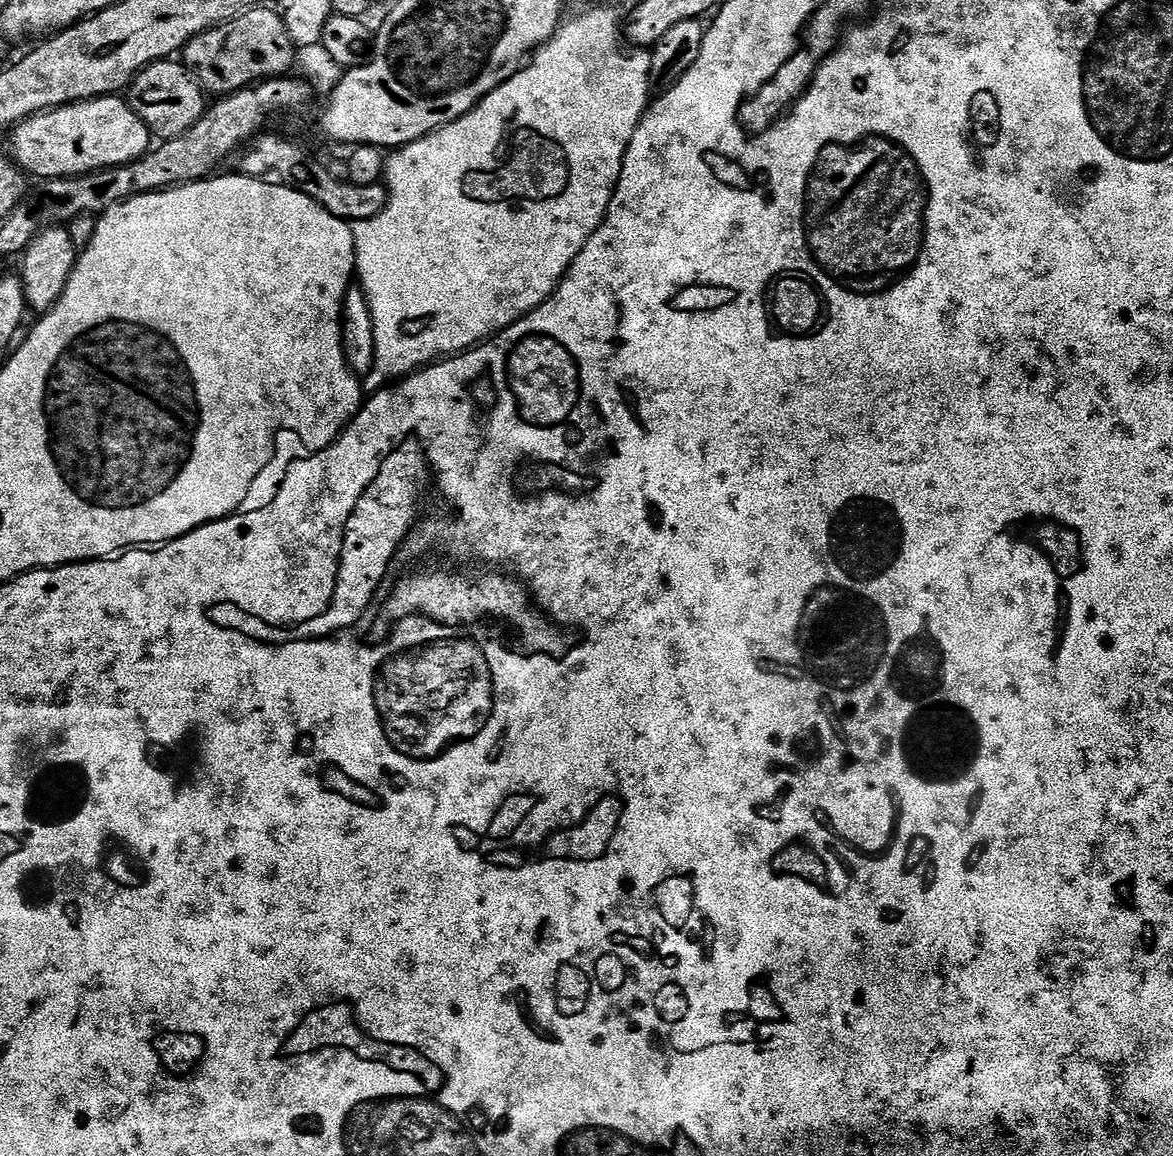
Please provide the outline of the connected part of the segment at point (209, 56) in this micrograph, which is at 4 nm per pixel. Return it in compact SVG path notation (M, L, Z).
M275 7L249 8L227 24L199 32L182 49L183 63L192 69L205 93L223 98L273 78L284 78L297 67L297 47Z

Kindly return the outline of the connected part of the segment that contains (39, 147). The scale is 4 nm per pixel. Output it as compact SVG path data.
M116 94L39 112L11 129L11 136L11 159L29 177L40 176L41 181L85 176L87 172L101 172L104 168L123 168L126 164L135 164L154 144L146 122L134 114L127 99Z

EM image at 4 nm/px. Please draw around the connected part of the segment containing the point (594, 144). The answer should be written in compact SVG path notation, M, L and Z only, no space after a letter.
M592 8L573 20L565 19L551 40L532 53L524 67L514 74L514 78L482 98L478 106L474 106L462 118L442 126L437 132L395 149L387 157L388 204L374 220L351 221L354 246L358 253L355 271L358 287L365 294L373 320L373 370L362 380L363 387L369 393L387 388L393 382L399 382L441 358L467 352L469 348L492 339L511 324L517 324L539 304L547 302L572 267L574 258L578 258L588 239L598 230L612 201L630 138L634 138L634 130L638 130L638 122L644 117L650 103L648 75L652 53L647 47L633 47L623 39L616 40L616 23L620 24L621 20L622 16L620 18L612 8Z

